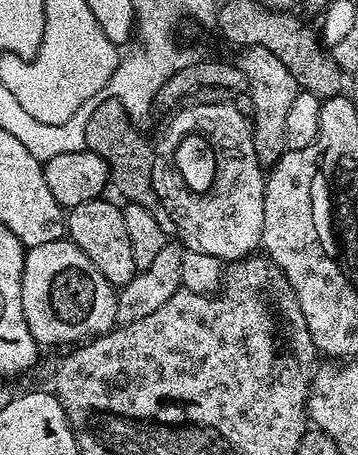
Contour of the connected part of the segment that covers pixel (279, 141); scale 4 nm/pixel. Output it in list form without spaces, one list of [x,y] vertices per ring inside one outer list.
[[[246,46],[239,51],[239,54],[238,67],[244,73],[247,82],[252,83],[252,97],[256,102],[257,132],[250,136],[251,141],[256,142],[254,154],[261,163],[274,164],[286,149],[284,145],[286,115],[290,113],[290,104],[294,104],[298,87],[289,69],[274,56],[270,48]]]

